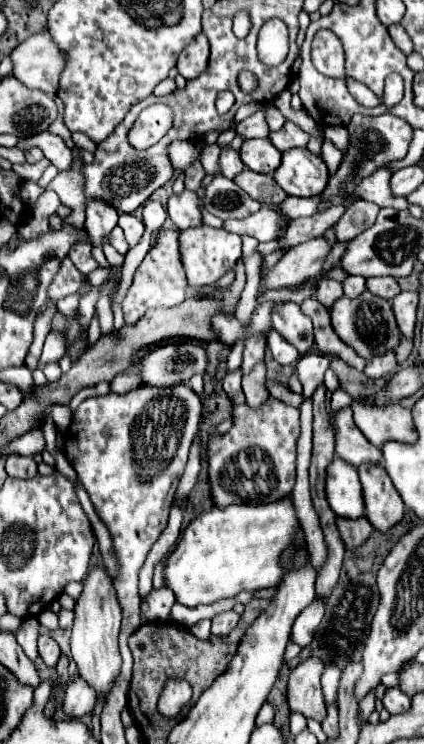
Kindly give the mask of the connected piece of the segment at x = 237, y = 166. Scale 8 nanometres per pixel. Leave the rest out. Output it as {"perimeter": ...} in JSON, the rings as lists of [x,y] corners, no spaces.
{"perimeter":[[[224,148],[222,154],[220,154],[220,160],[218,160],[218,166],[220,166],[220,176],[226,176],[226,178],[234,178],[236,174],[240,174],[244,170],[244,164],[240,162],[240,154],[232,148]]]}

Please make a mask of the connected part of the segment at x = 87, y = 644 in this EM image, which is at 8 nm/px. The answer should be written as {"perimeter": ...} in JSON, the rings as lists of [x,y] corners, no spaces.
{"perimeter":[[[94,566],[92,570],[88,570],[86,578],[82,580],[82,594],[76,598],[70,646],[80,676],[86,682],[90,682],[90,686],[98,692],[98,696],[108,696],[112,682],[122,666],[120,652],[118,652],[120,620],[122,620],[122,608],[116,598],[114,578],[108,576],[104,568]]]}

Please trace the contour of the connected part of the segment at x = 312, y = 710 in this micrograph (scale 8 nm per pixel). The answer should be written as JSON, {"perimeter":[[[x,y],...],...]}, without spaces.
{"perimeter":[[[308,658],[300,662],[288,678],[288,706],[292,712],[300,712],[306,718],[322,722],[326,718],[326,702],[320,686],[324,662],[320,658]]]}

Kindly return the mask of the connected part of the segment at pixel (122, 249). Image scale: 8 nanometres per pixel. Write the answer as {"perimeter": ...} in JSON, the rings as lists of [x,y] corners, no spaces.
{"perimeter":[[[118,226],[110,232],[110,244],[112,244],[120,254],[126,254],[126,252],[128,252],[128,242],[124,240],[124,234],[122,234],[122,230],[120,230]]]}

